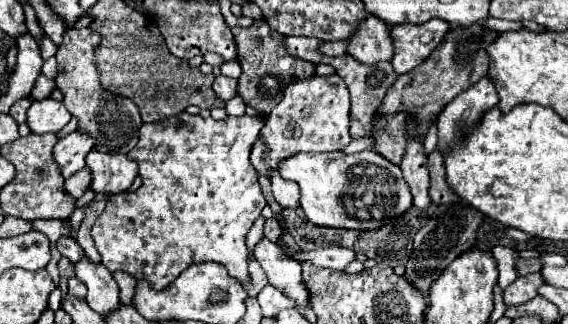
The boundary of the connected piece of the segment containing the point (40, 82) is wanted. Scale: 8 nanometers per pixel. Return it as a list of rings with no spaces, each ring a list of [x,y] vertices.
[[[40,76],[36,80],[36,86],[34,86],[34,90],[32,90],[30,96],[32,96],[32,100],[46,100],[46,98],[50,98],[52,90],[56,90],[56,82],[52,78]]]

